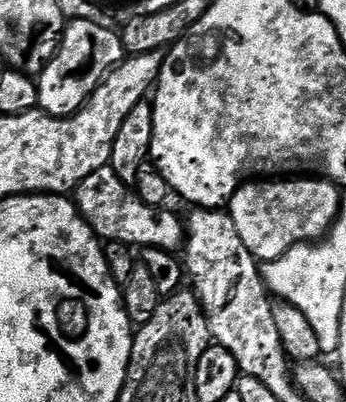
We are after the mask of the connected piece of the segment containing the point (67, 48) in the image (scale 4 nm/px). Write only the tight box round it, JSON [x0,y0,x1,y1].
[37,18,124,117]

